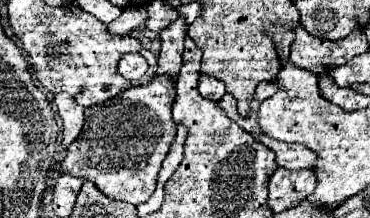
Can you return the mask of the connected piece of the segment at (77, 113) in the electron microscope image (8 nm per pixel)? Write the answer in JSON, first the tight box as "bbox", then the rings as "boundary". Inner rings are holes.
{"bbox":[53,94,83,148],"boundary":[[[57,94],[53,104],[57,106],[57,112],[63,120],[63,146],[69,148],[71,142],[79,136],[83,128],[83,106],[79,106],[69,94]]]}

